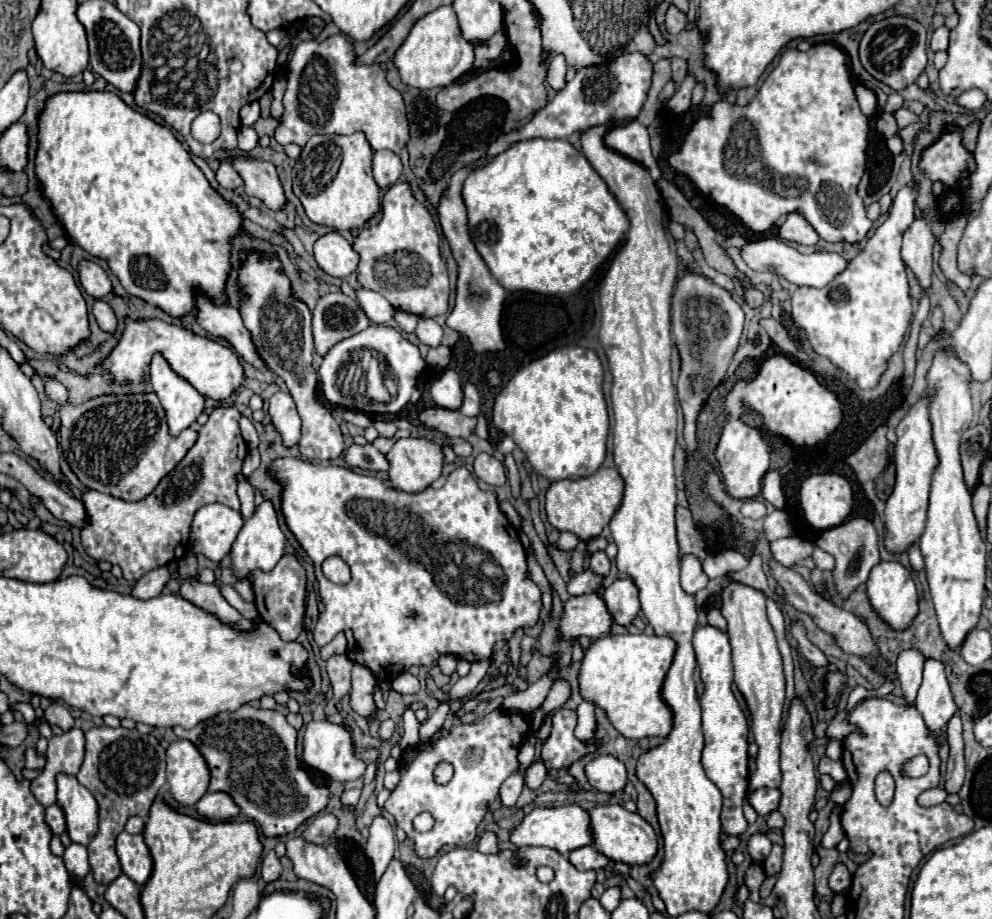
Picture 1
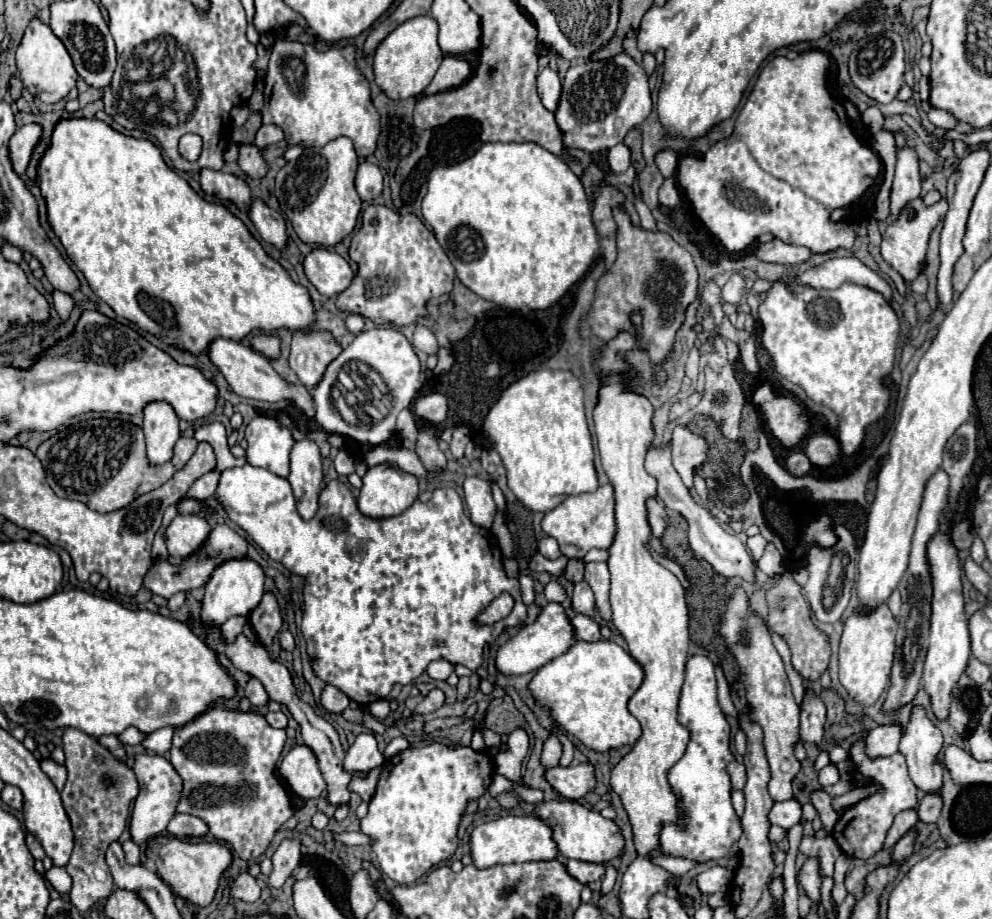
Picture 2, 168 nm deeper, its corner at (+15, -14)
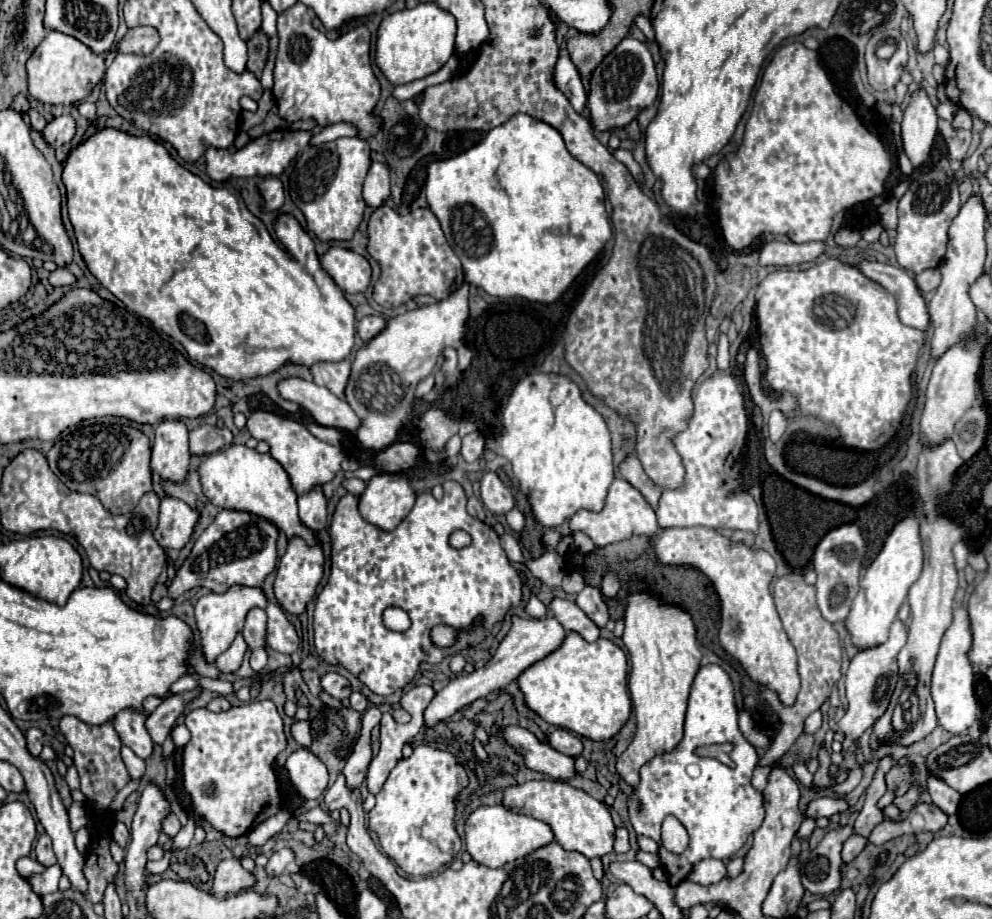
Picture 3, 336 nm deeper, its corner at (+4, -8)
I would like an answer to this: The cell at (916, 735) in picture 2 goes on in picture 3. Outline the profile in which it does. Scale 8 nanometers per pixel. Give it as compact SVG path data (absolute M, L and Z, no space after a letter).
M928 774L926 782L928 782L928 792L932 796L932 802L938 808L942 808L946 814L954 814L956 806L960 802L960 794L954 788L950 788L942 778L938 778L934 774Z

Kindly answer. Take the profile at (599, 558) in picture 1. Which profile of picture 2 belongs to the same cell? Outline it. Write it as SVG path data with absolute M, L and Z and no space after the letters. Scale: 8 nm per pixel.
M587 582L575 584L573 596L571 596L571 608L577 614L595 618L595 596L593 596L593 590L591 590L591 586Z

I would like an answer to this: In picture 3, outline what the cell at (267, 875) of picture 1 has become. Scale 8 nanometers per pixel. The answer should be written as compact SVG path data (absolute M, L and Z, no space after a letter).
M234 856L234 858L222 860L218 864L218 870L214 876L214 894L218 894L218 896L238 894L240 890L254 888L254 884L256 884L254 874L242 868L240 856Z

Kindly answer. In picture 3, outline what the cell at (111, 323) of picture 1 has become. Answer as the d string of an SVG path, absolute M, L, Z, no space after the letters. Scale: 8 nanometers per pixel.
M58 268L58 270L54 270L54 272L50 274L48 280L50 280L52 286L72 286L72 284L76 282L74 274L68 272L66 268Z

